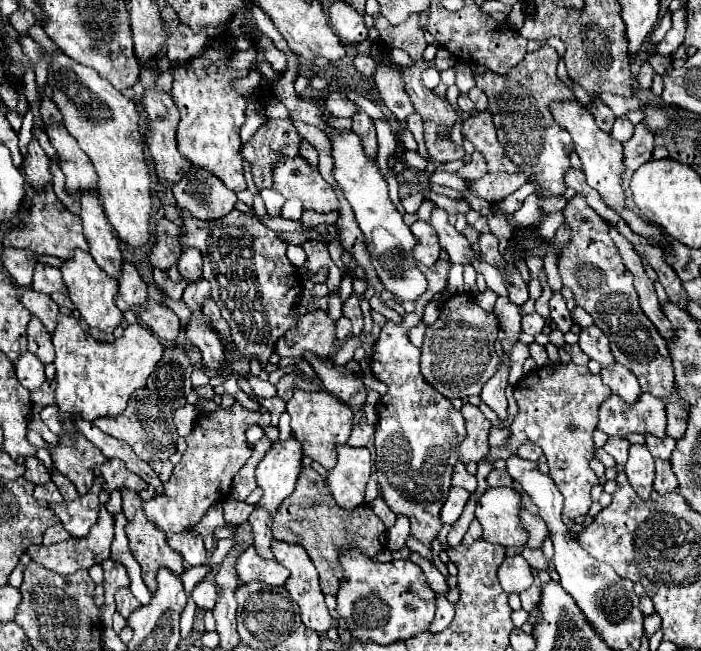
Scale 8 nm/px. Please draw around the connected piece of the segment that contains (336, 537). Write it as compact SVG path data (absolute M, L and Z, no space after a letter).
M306 466L302 470L292 496L278 506L272 522L272 534L276 540L304 546L320 574L322 592L332 596L336 596L336 590L340 590L340 554L344 554L344 550L356 546L356 550L364 550L364 554L372 558L386 548L386 528L382 520L368 506L358 506L356 510L344 510L336 506L332 494L312 466Z

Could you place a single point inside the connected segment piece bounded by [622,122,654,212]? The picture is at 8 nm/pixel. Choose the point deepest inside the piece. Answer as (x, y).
(638, 149)

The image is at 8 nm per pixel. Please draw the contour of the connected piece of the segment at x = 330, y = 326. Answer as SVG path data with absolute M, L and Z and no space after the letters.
M322 308L310 310L298 318L298 324L276 342L276 352L286 358L302 358L304 352L312 352L326 358L334 352L336 342L336 320Z

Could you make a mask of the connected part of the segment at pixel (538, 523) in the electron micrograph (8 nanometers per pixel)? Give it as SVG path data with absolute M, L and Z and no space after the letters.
M524 506L520 510L520 524L524 524L524 530L528 532L528 546L530 548L540 548L546 536L546 522L540 516L530 514Z

